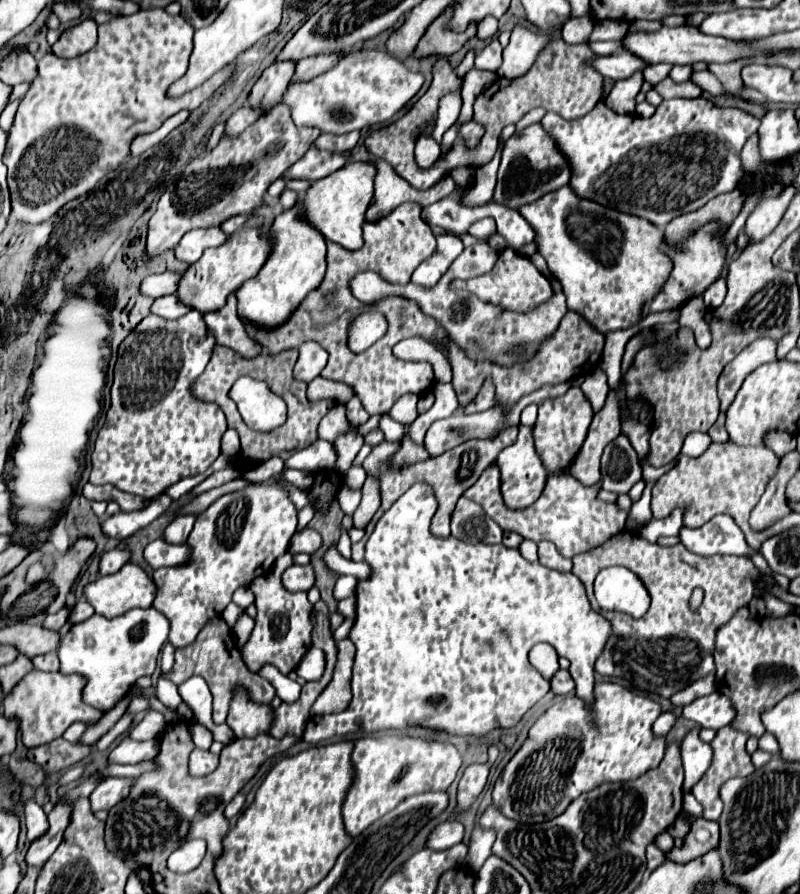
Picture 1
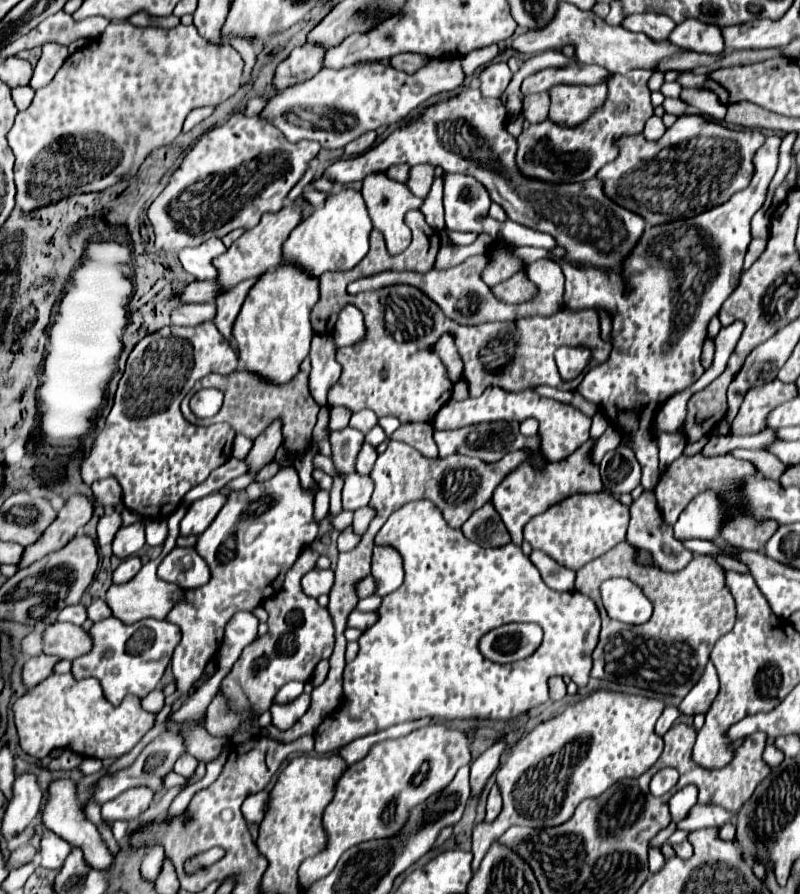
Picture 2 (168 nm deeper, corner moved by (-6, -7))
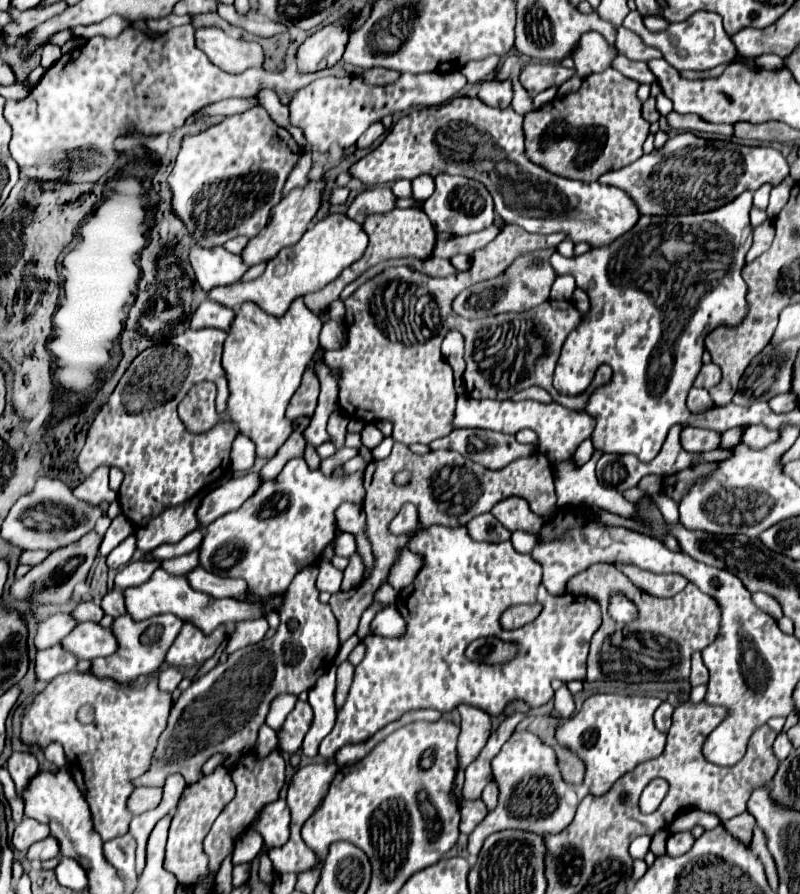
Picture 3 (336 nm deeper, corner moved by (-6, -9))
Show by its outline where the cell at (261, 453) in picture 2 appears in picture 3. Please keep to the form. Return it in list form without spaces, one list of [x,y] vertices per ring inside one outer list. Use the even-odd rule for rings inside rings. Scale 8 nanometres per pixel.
[[[304,298],[294,300],[288,312],[278,318],[264,312],[256,302],[244,302],[236,312],[222,356],[230,384],[226,412],[236,428],[256,444],[258,458],[274,458],[278,448],[294,432],[294,424],[286,420],[284,412],[288,400],[300,386],[306,366],[320,348],[320,330],[322,320],[306,308]]]

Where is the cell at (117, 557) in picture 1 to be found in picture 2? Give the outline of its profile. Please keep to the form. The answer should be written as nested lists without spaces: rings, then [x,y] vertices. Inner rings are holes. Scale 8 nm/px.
[[[130,556],[130,558],[122,560],[122,564],[114,570],[114,584],[124,584],[124,582],[132,580],[140,568],[142,568],[142,562],[138,556]]]

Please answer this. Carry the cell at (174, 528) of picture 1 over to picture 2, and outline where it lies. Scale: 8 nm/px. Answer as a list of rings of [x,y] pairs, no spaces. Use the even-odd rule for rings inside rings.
[[[220,492],[196,500],[188,508],[186,516],[180,522],[180,534],[182,536],[190,536],[190,534],[198,536],[198,534],[202,534],[212,524],[216,514],[222,510],[224,502],[226,502],[226,494],[220,494]]]

